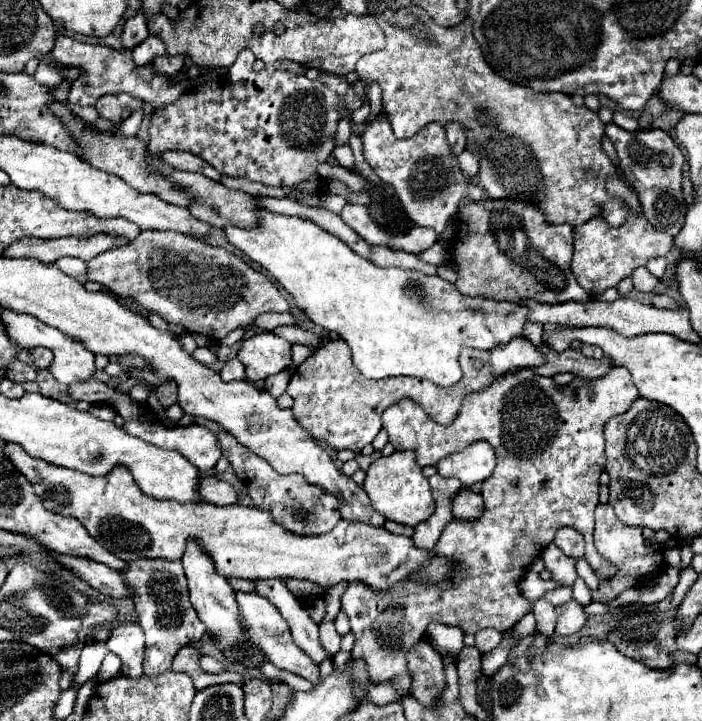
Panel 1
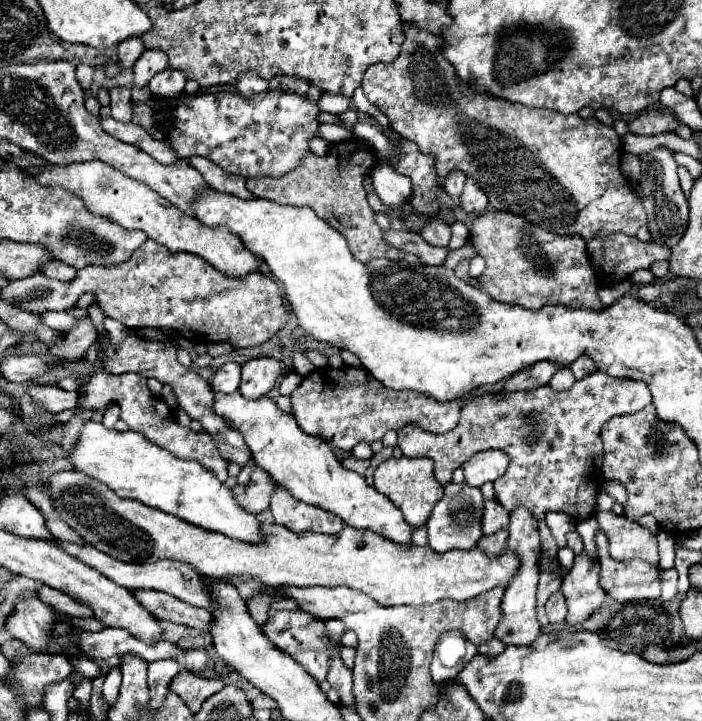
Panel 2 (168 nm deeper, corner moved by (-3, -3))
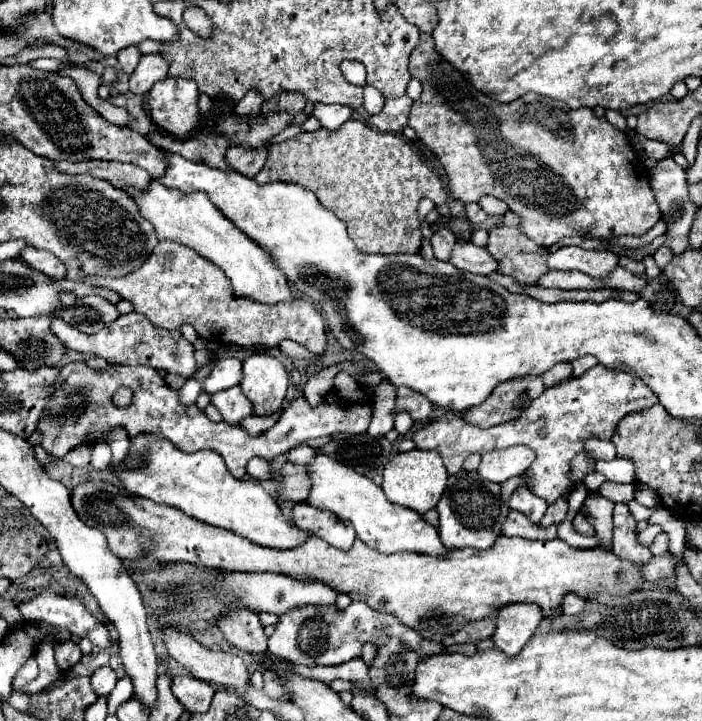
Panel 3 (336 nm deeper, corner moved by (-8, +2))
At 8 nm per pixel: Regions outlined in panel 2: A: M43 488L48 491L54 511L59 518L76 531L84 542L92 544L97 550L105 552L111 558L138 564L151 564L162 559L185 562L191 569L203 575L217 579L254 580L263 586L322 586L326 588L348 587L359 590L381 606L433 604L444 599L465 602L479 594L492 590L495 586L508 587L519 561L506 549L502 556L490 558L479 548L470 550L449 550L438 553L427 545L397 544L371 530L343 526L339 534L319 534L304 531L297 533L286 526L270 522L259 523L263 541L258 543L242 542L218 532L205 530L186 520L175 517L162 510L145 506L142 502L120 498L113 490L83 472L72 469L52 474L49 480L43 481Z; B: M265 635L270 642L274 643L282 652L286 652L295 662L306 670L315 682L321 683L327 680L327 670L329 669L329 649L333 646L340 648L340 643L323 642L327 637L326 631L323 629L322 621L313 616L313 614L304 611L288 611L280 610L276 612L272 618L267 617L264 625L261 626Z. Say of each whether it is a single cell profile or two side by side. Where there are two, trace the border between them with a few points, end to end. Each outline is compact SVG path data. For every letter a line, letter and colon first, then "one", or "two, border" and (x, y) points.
A: one
B: one

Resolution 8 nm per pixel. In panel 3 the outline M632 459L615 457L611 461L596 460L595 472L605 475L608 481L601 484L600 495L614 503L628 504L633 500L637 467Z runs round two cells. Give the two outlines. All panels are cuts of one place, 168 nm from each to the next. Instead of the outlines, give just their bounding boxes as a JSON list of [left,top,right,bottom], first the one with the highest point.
[[595,457,637,484],[600,481,635,504]]

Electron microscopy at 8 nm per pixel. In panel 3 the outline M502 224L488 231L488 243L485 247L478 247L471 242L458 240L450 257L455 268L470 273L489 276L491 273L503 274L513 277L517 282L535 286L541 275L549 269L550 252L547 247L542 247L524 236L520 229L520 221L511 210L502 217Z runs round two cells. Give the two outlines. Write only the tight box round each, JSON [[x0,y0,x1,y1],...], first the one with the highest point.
[[486,210,550,286],[450,240,499,276]]

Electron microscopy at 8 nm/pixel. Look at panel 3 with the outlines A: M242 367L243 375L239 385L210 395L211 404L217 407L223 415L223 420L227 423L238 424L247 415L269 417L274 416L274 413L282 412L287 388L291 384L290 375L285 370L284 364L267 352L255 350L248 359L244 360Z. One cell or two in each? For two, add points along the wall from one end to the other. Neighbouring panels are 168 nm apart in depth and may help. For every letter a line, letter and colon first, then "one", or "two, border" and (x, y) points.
A: two, border (240, 385), (240, 389), (250, 403), (253, 414)

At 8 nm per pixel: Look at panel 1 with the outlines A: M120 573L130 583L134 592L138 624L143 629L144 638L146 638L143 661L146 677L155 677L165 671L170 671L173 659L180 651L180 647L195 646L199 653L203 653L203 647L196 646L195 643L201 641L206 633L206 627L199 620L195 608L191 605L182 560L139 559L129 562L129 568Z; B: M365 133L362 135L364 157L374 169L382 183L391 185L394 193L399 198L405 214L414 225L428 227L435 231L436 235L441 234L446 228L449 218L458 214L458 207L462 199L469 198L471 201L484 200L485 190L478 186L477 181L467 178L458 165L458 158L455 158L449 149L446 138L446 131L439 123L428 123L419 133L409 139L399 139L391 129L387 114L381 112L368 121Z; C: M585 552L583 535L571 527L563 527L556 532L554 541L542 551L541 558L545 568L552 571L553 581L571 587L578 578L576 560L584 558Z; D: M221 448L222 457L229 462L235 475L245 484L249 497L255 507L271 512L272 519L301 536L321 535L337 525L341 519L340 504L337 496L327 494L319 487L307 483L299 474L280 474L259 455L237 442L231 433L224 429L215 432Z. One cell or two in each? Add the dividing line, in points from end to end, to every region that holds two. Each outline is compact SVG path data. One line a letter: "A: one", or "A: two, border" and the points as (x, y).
A: one
B: one
C: two, border (552, 543), (564, 553), (575, 560)
D: one

